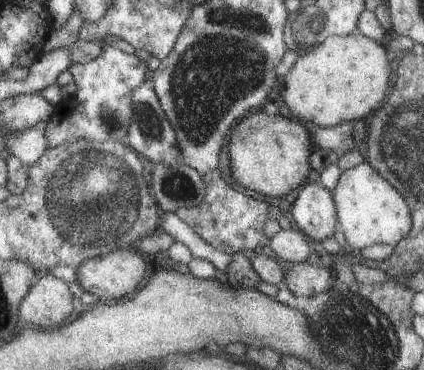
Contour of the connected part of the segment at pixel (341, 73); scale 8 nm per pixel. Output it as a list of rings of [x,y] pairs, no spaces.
[[[328,35],[324,41],[319,42],[313,50],[291,66],[291,70],[283,78],[283,103],[294,118],[300,122],[310,122],[314,129],[311,131],[311,144],[313,148],[325,148],[337,152],[339,155],[351,149],[357,149],[365,138],[364,118],[377,110],[383,98],[390,91],[389,76],[392,69],[391,56],[380,44],[363,35]]]

